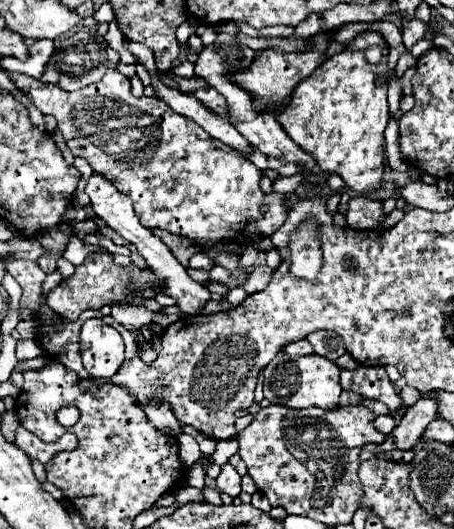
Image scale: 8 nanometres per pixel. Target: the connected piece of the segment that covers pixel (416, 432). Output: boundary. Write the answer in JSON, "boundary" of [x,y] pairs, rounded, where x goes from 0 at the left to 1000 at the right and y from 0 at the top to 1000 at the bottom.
{"boundary":[[[934,743],[921,762],[912,762],[885,788],[881,803],[863,815],[863,830],[868,830],[868,845],[881,853],[899,853],[907,849],[921,830],[930,826],[938,803],[956,792],[960,781],[960,766],[956,758],[947,758],[947,743]]]}

